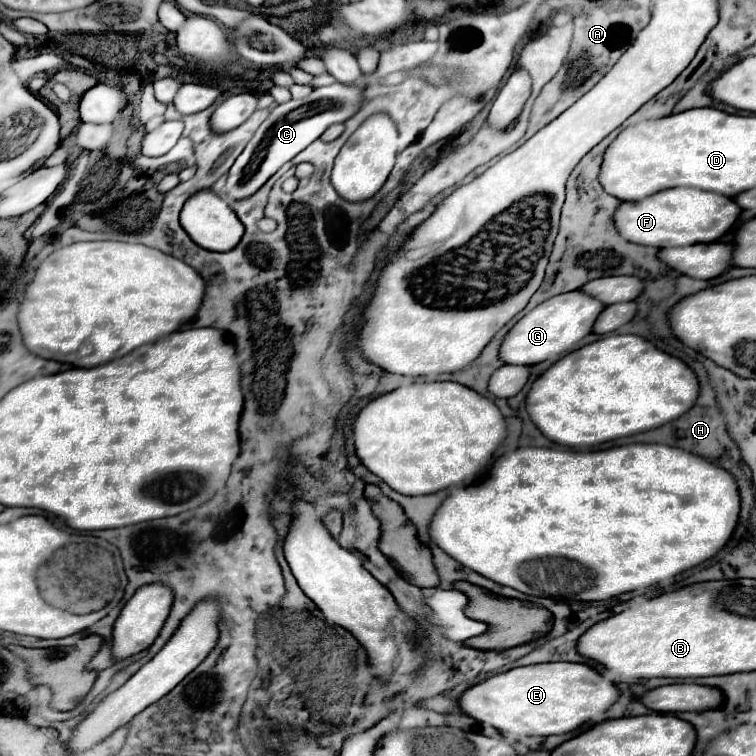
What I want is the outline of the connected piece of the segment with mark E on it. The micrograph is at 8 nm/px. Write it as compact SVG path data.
M551 662L511 668L495 674L471 688L459 698L463 714L477 722L491 724L499 732L521 736L551 736L577 730L585 722L605 720L605 710L617 702L619 690L613 682L585 664Z

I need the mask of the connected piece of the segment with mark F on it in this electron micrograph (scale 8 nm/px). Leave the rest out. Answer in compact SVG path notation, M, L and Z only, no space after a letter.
M667 188L663 192L655 192L655 196L645 196L643 200L621 202L613 214L613 222L617 234L629 242L667 248L717 242L733 228L739 214L741 208L727 196L705 192L699 188Z

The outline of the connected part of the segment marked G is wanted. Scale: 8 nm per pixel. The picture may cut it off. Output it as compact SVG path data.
M579 290L557 294L539 306L535 306L531 312L527 312L519 322L513 324L513 328L505 334L501 346L499 346L499 360L505 364L523 364L531 366L549 358L565 356L567 352L579 348L579 340L585 338L591 332L591 326L605 304L599 300L593 300L589 294L583 294Z

